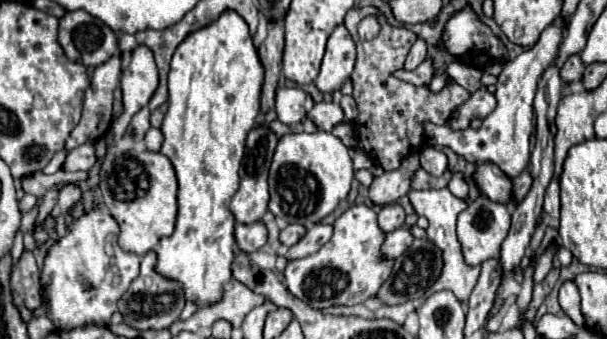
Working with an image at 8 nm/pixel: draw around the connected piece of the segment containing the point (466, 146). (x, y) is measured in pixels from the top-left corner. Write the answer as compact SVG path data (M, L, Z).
M557 18L539 38L539 42L519 54L515 60L507 60L503 72L497 78L497 106L495 110L483 120L481 128L465 128L453 130L445 126L429 124L429 142L433 146L447 146L455 154L463 156L467 162L493 162L497 164L509 178L515 178L523 168L529 164L531 148L529 136L533 130L533 96L537 90L537 80L541 72L555 60L559 52L559 44L563 40L561 18Z

